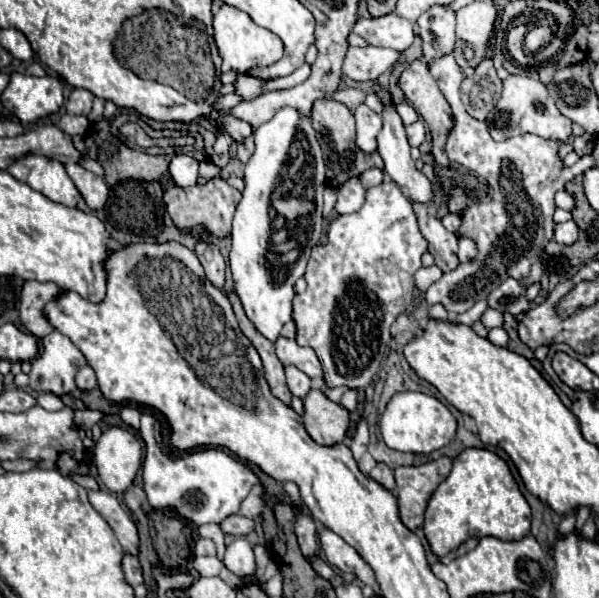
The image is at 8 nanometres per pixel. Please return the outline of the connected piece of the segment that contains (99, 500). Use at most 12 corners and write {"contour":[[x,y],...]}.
{"contour":[[87,491],[125,553],[139,553],[137,527],[117,497]]}

